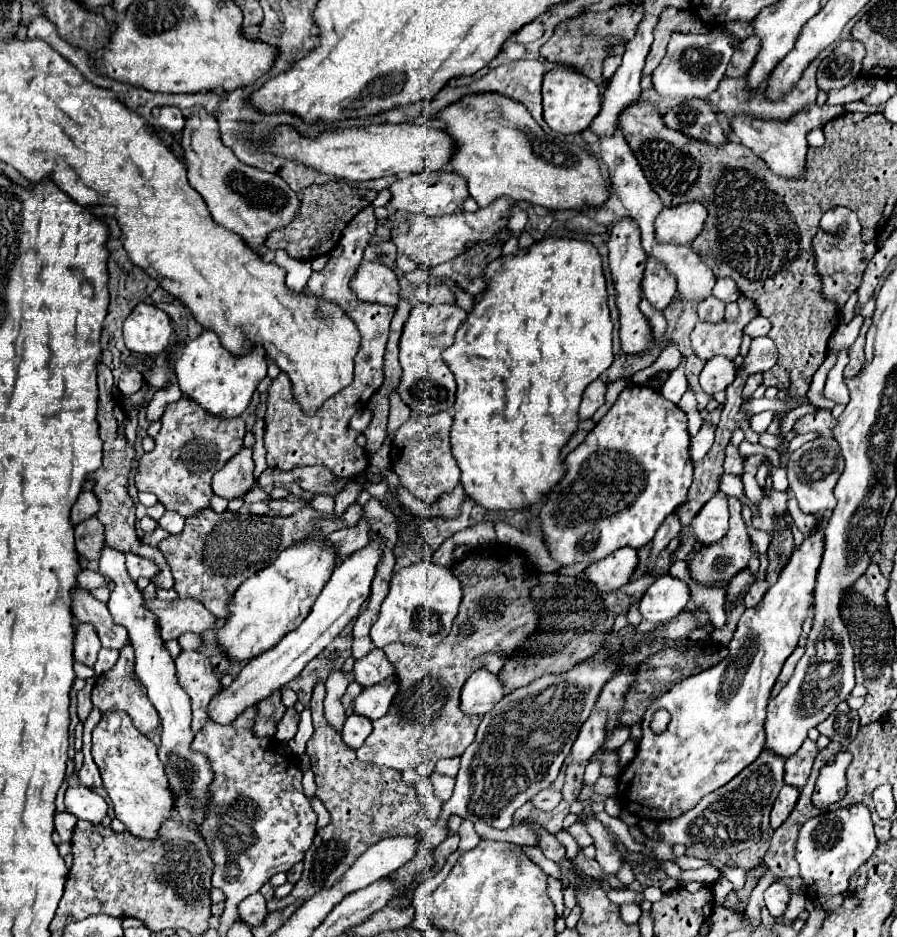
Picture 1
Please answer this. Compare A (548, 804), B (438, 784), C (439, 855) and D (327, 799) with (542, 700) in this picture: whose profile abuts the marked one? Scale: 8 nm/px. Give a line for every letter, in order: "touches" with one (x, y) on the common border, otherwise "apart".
A: touches (539, 792)
B: touches (452, 791)
C: touches (442, 841)
D: touches (425, 828)

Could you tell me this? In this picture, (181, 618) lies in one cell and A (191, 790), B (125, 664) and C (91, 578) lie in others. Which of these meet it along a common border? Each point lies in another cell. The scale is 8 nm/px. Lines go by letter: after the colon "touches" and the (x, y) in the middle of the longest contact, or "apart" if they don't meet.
A: touches (156, 619)
B: apart
C: apart

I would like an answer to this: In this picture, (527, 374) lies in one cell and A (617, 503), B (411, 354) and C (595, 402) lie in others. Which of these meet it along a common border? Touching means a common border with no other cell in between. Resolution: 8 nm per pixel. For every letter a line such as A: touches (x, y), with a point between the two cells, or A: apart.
A: touches (558, 483)
B: touches (449, 367)
C: touches (581, 399)

